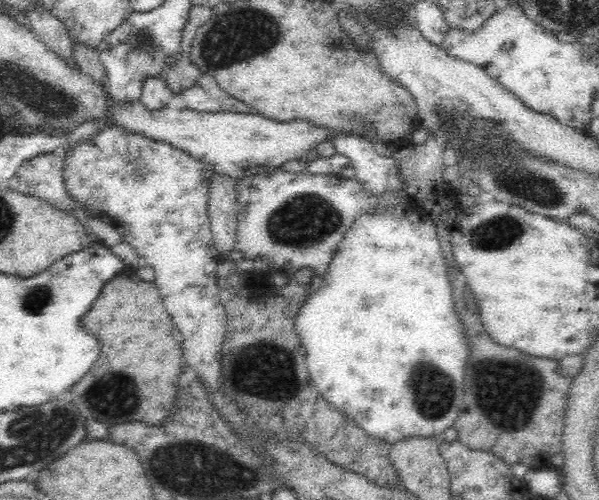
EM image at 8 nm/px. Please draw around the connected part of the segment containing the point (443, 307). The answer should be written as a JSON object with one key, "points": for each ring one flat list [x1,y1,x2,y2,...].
{"points":[[335,133,328,138,328,142,332,144,335,148,335,152,339,155,344,155,348,157,348,162,350,162,350,167,352,167,356,171,356,176,360,181,360,184,363,186,364,190,367,192,373,192,374,194,380,194,380,192,384,192,384,190,393,190,393,192,399,192,400,196,402,196,400,202,395,207,386,207,385,209,376,209,375,213,366,213,362,216,358,217,354,224,343,234,341,243,337,246,336,252,332,257,331,263,329,264,328,270,326,274,323,274,322,278,319,279,319,283,316,288,310,292,307,296,306,302,300,308,298,316,295,318,295,331,297,335,300,337,302,346,305,348,305,355,307,360,307,370,309,371,310,379,316,384,318,391,322,394,322,397,326,399,326,401,338,411,347,414,353,421,357,424,357,426,367,434,370,434,374,438,378,438,380,440,384,440,388,442,390,445,393,443,405,440,409,437,436,437,442,433,444,430,453,427,453,423,458,418,458,415,462,412,463,404,464,404,464,394,465,394,465,376,466,376,466,361,470,354,469,342,465,337,465,330,463,329,463,324,459,319,458,314,456,314,456,310,460,312,459,308,456,308,455,302,453,301,452,289,450,284,450,279,448,278,449,268,446,263,446,259,442,255,442,248,440,247,440,242,436,237,436,230,434,229,434,221,429,217,428,211,423,206,416,206,410,203,410,199,406,197,406,194,403,194,402,190,402,179,400,179,399,167,396,161,392,159,390,156,380,156,376,153,376,149,374,149,374,142,370,139,365,139,364,137,358,135,350,135,350,134,340,134]]}

